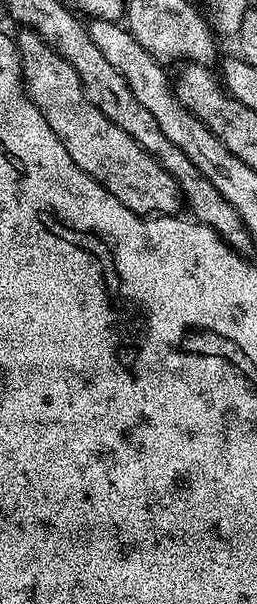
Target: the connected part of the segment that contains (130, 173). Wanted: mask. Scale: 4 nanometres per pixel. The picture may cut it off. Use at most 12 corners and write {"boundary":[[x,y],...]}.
{"boundary":[[36,30],[16,34],[26,94],[68,156],[143,216],[178,181],[91,104]]}

